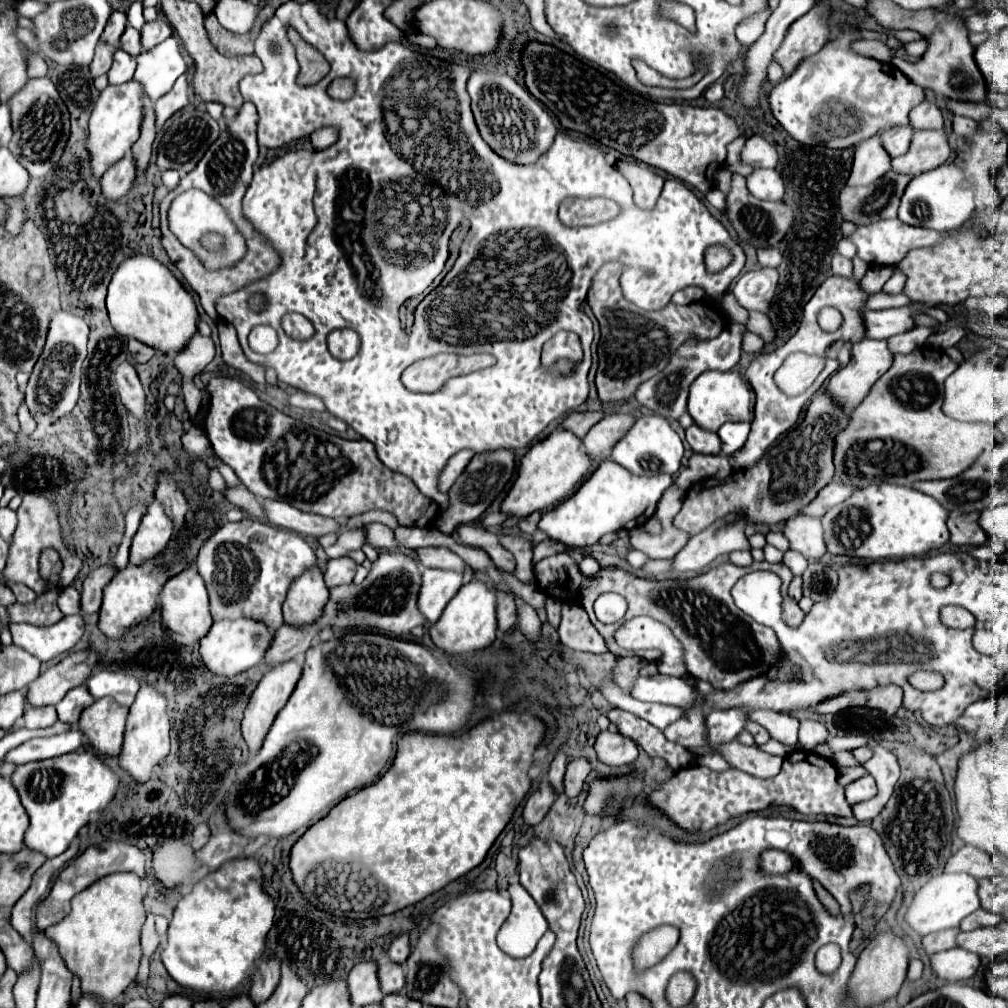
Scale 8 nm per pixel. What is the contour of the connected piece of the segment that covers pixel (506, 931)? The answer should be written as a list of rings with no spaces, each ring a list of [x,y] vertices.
[[[511,884],[509,894],[513,910],[497,934],[497,944],[505,954],[525,958],[535,950],[539,938],[549,930],[549,926],[541,908],[521,884]]]

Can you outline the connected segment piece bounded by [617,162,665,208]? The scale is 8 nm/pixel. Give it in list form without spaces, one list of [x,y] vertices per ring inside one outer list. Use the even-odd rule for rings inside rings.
[[[617,162],[617,170],[629,180],[635,192],[635,202],[639,202],[641,208],[653,208],[665,180],[651,166],[641,162]]]

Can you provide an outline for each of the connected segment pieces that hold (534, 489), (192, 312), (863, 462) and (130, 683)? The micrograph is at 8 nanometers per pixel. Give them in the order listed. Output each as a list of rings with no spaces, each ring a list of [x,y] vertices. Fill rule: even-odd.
[[[557,428],[523,456],[519,466],[519,476],[511,486],[511,492],[503,500],[501,510],[513,516],[527,516],[531,512],[557,506],[559,502],[575,494],[577,484],[591,470],[591,462],[593,458],[587,456],[587,452],[583,450],[583,440],[569,430]]]
[[[145,254],[129,256],[119,264],[109,284],[107,310],[119,334],[137,338],[165,354],[179,352],[197,332],[197,306],[193,296],[167,266]]]
[[[921,346],[917,350],[913,350],[911,354],[895,354],[893,356],[893,366],[871,386],[871,392],[865,396],[865,400],[855,408],[855,420],[837,436],[835,440],[835,480],[843,480],[845,484],[853,484],[857,488],[863,488],[863,486],[869,486],[869,484],[881,484],[881,482],[891,482],[891,484],[901,484],[901,486],[909,486],[913,484],[915,480],[943,480],[943,478],[955,478],[959,476],[961,472],[965,472],[983,452],[987,452],[995,442],[1003,442],[1005,436],[991,424],[987,422],[959,422],[959,420],[953,420],[949,418],[941,406],[943,406],[943,382],[945,378],[955,372],[957,364],[953,360],[949,360],[949,356],[945,352],[939,352],[935,348],[929,348],[929,346]]]
[[[97,670],[89,680],[87,688],[95,700],[111,696],[119,704],[129,706],[135,700],[135,694],[139,690],[139,680],[127,672],[115,672],[115,670]]]

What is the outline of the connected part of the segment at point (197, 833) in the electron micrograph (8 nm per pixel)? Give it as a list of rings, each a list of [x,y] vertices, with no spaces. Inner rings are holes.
[[[199,824],[195,830],[193,830],[193,842],[191,842],[191,848],[193,850],[201,850],[209,840],[209,826],[207,824]]]

